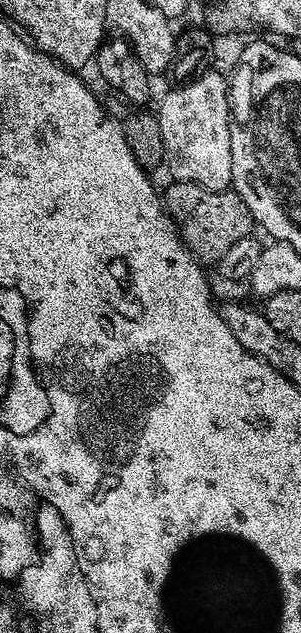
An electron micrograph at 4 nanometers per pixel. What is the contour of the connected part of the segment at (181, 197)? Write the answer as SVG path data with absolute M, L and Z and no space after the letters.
M173 180L171 184L168 190L163 190L162 200L180 230L180 237L197 261L218 263L230 246L253 232L250 211L234 191L210 191L201 185L178 180Z

